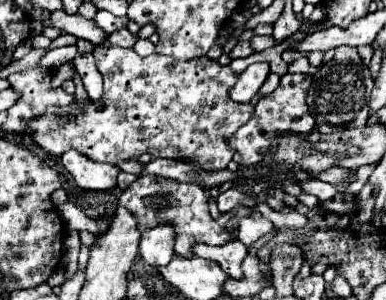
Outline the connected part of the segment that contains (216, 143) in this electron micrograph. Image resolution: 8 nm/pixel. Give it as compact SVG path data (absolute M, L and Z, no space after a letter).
M97 46L93 56L105 82L101 106L89 102L83 108L79 108L77 104L73 104L73 110L69 110L69 114L53 114L53 110L49 110L45 118L37 118L37 122L33 122L33 132L37 134L37 138L33 140L45 152L61 156L63 152L75 148L91 160L107 164L137 160L141 154L149 152L155 158L193 158L207 172L227 168L227 164L233 158L233 150L227 146L227 138L233 136L233 132L239 126L243 126L247 118L253 114L251 104L239 104L229 98L229 88L237 80L237 74L231 72L229 66L219 66L215 60L209 60L207 56L193 60L175 60L173 56L151 54L147 58L141 58L133 52L133 48L119 46Z

